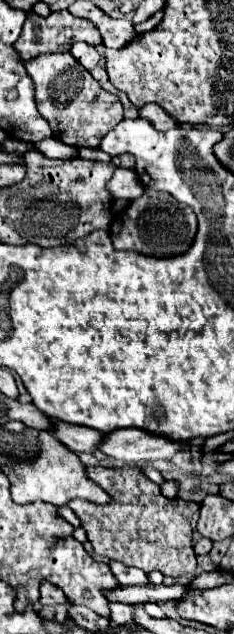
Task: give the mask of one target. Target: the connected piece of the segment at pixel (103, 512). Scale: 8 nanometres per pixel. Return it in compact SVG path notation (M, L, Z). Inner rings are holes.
M89 466L85 468L89 480L99 484L109 496L111 502L105 506L97 506L93 514L93 504L67 504L77 518L81 520L81 528L87 532L87 540L93 544L93 550L109 560L119 560L127 566L141 568L143 572L159 570L163 576L179 578L191 574L197 566L195 552L191 546L191 516L195 514L197 504L189 504L183 500L169 500L161 494L159 486L143 476L137 468L101 468Z

